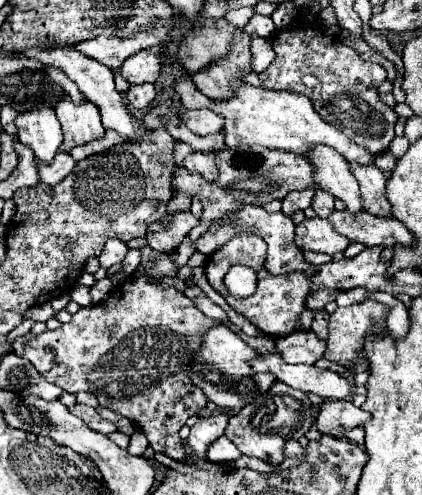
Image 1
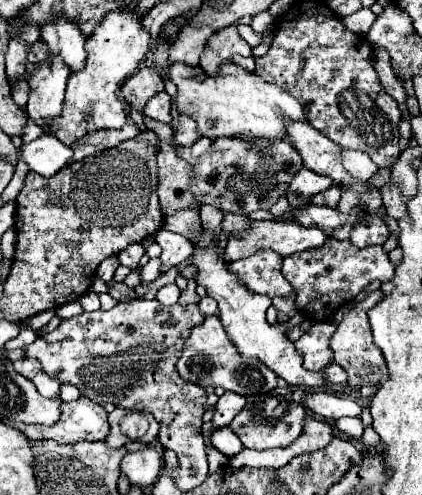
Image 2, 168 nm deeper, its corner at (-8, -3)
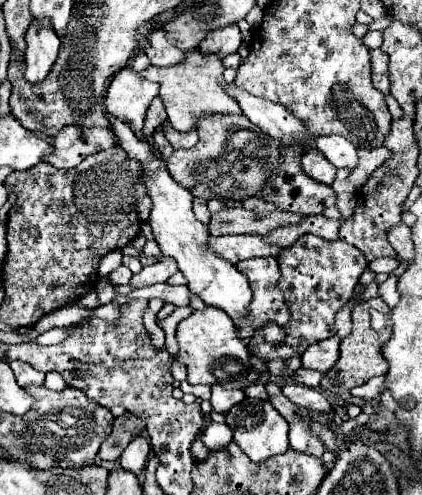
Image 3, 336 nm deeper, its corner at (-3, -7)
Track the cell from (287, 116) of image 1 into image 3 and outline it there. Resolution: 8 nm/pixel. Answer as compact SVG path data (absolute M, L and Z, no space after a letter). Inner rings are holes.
M197 49L187 53L187 59L183 63L171 65L171 67L155 67L149 65L145 71L141 71L143 77L157 81L161 85L161 99L167 111L167 121L171 121L171 127L181 133L189 133L197 127L197 121L201 115L235 115L241 113L243 109L231 95L227 95L225 81L223 81L223 63L217 55L201 55Z

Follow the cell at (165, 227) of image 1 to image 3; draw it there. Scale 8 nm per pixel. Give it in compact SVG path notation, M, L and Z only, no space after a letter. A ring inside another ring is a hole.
M161 255L155 265L143 267L141 273L133 275L131 277L131 283L127 287L115 287L115 291L121 293L121 295L127 295L135 287L147 287L147 285L155 285L155 283L165 283L173 273L177 273L175 259Z

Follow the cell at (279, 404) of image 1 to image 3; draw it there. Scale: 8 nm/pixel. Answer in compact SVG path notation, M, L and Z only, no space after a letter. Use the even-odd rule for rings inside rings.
M245 397L243 403L237 403L235 407L231 407L229 413L225 413L227 425L233 431L233 441L249 455L251 461L259 463L265 461L273 455L285 453L289 449L289 439L287 439L287 421L279 415L279 411L263 399L253 399L253 397Z

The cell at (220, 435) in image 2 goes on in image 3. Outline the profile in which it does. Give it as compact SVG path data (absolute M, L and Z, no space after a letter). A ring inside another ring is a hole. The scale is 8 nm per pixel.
M211 423L209 427L205 427L201 441L207 445L209 451L217 451L219 447L227 447L233 441L231 429L225 423Z

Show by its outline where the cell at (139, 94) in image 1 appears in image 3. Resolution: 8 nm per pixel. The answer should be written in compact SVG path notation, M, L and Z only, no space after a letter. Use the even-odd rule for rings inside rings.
M155 97L155 99L151 101L151 105L149 105L149 109L147 109L145 127L143 127L145 135L153 135L153 131L155 131L159 125L163 125L165 121L167 121L167 117L165 117L165 107L163 107L161 99Z

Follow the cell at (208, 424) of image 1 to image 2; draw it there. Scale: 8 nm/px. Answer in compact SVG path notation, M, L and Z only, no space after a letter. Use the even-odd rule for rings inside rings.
M224 391L224 395L218 399L216 413L214 413L214 419L212 419L214 427L230 425L230 421L242 411L244 403L246 403L246 397L232 393L232 391Z

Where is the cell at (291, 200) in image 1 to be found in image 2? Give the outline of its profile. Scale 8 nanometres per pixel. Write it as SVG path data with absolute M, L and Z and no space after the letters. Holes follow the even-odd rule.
M302 167L296 177L292 179L292 183L288 185L288 191L286 191L286 197L288 197L288 203L292 207L300 207L300 205L306 205L308 203L308 197L310 195L316 195L324 189L328 189L330 185L334 185L334 181L326 175L316 175L314 171L308 171L306 167Z

